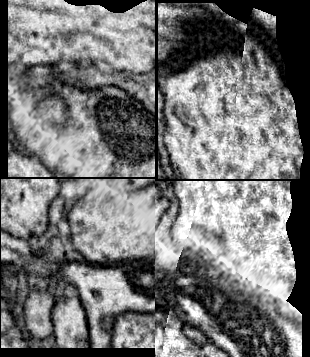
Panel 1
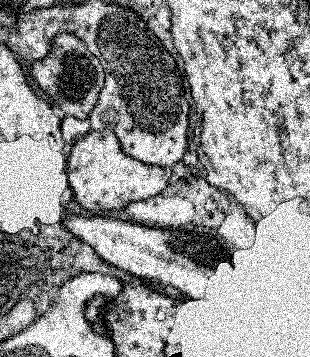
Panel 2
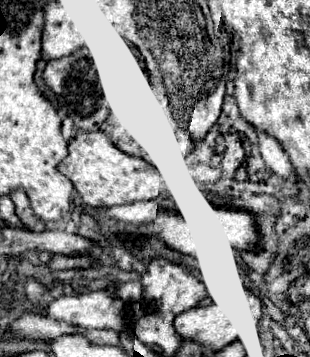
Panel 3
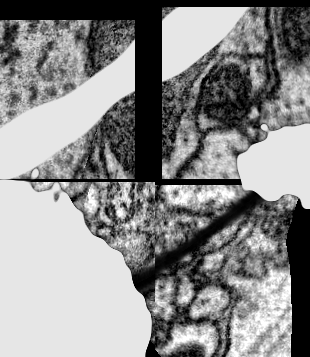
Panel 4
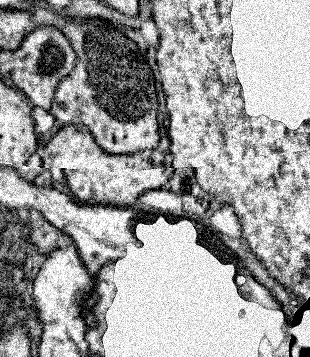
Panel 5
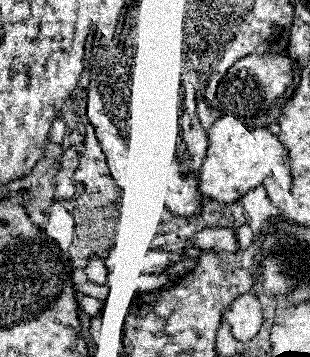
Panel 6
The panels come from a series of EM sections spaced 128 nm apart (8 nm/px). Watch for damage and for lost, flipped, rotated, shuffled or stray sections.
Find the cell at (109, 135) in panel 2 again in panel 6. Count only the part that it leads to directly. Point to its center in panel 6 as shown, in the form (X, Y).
(240, 155)

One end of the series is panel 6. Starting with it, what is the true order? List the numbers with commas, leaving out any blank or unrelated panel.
6, 4, 3, 2, 5, 1

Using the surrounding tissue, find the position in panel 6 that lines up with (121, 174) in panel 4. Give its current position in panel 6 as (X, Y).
(109, 134)

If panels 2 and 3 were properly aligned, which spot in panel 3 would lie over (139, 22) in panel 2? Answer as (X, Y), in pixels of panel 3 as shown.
(176, 10)

